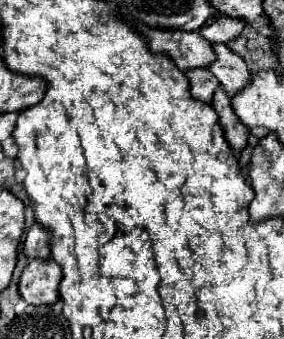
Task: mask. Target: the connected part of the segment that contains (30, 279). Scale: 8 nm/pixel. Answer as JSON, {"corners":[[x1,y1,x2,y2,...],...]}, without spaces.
{"corners":[[30,261,22,271,18,291,28,305,54,305,58,301,60,267,54,261]]}

